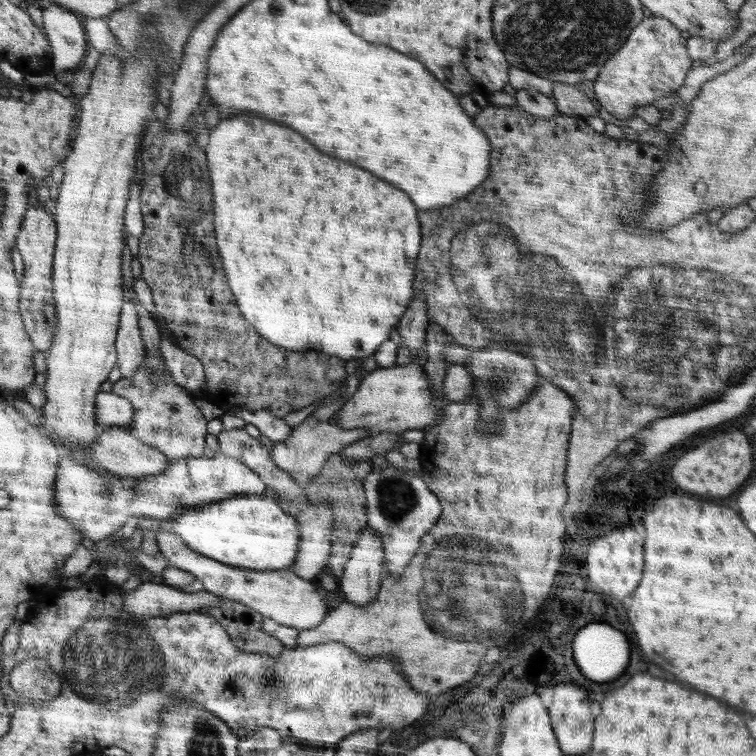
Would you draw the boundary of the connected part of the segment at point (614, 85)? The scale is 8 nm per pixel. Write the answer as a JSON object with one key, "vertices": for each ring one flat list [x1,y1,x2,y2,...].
{"vertices":[[652,15,650,18,644,18,628,35,625,45,614,56,608,58,598,71,598,76,594,81,593,94,601,107,617,119,634,119,639,106,652,105,656,98,677,92,688,71,693,68,693,61,688,57,687,40,680,33,681,31,676,26,662,17]]}

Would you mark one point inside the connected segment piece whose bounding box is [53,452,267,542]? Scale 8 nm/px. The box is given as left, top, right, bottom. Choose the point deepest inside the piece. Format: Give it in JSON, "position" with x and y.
{"position":[97,508]}

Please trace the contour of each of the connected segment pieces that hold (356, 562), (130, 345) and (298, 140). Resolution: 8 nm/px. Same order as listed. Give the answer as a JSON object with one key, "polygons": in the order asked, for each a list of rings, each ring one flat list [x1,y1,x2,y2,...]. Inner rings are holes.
{"polygons":[[[369,527,365,528,360,534,358,543,354,545,350,558,346,563,345,572,340,578,340,588,344,591,345,600,354,603,356,606,368,606,368,602,373,602,379,593,384,577,384,561,380,534]],[[124,291,115,347,121,378,132,378,136,369,145,360,145,346,138,327,138,313]],[[250,114,222,120,210,134,210,142,206,146,206,158,208,158,206,162,210,170,210,180,212,180,214,226,216,226,218,248,222,254,229,287,238,302,242,316,254,326,260,336,264,336,268,342,278,344,282,348,290,348,298,352,315,350,326,355,338,356,345,361,363,359,374,354,383,342,390,339,390,332,396,330,400,316,404,314,406,306,409,305,408,302,413,299,415,293,415,291,412,292,412,282,414,282,414,266,416,266,416,256,420,250,422,236,420,236,420,222,416,218,416,208,412,200,402,190,372,176,370,172,318,152,310,142,298,136,298,132,294,132,292,128,268,122,264,118,256,118],[300,180,302,184,310,188,312,194,300,194]]]}

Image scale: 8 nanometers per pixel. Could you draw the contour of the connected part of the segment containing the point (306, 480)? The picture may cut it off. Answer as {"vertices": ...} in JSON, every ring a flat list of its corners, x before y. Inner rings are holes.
{"vertices":[[308,417,304,422,293,428,288,438,274,443,270,450,270,456,278,469,288,473,304,489,314,481,331,454,338,453,342,447,360,441,374,433,368,428,344,430,333,422,318,421,314,417]]}

